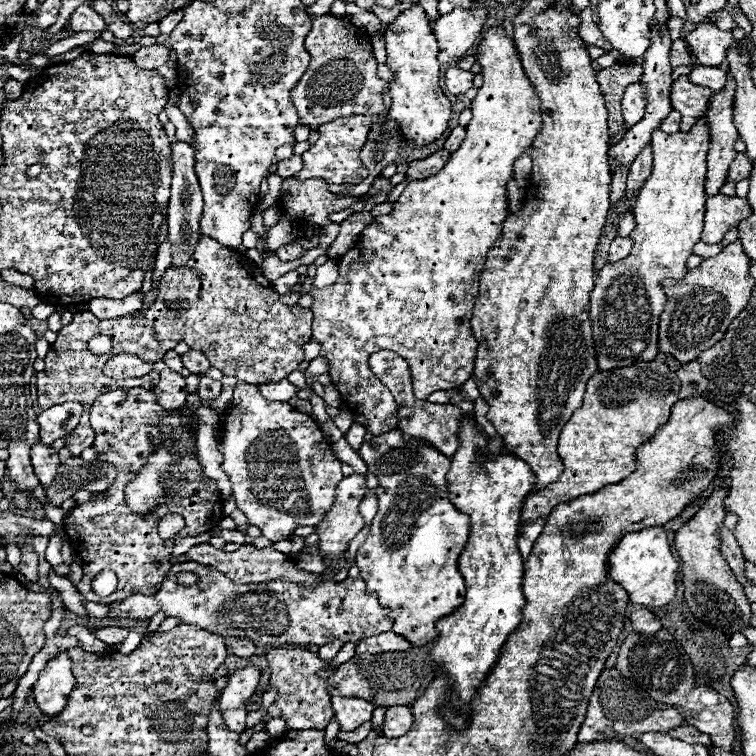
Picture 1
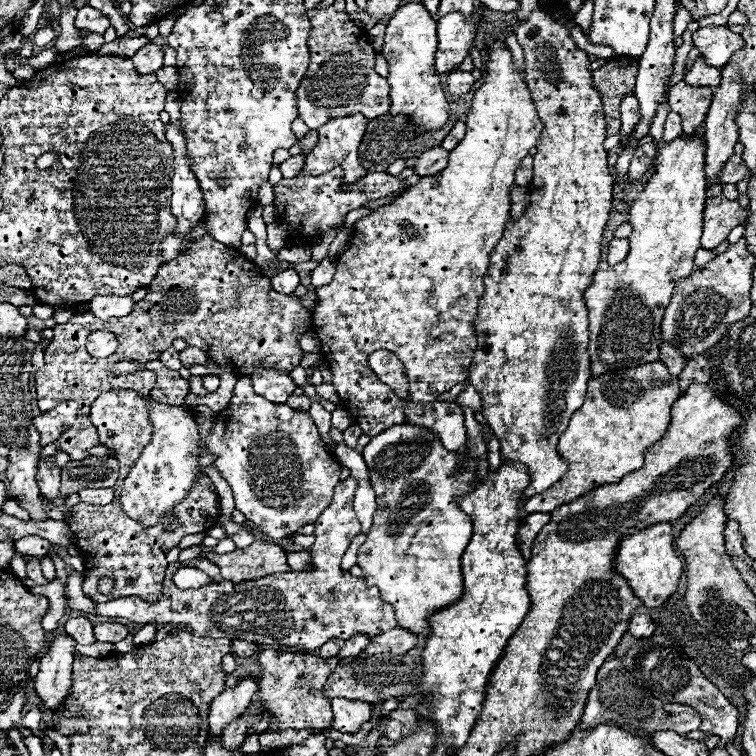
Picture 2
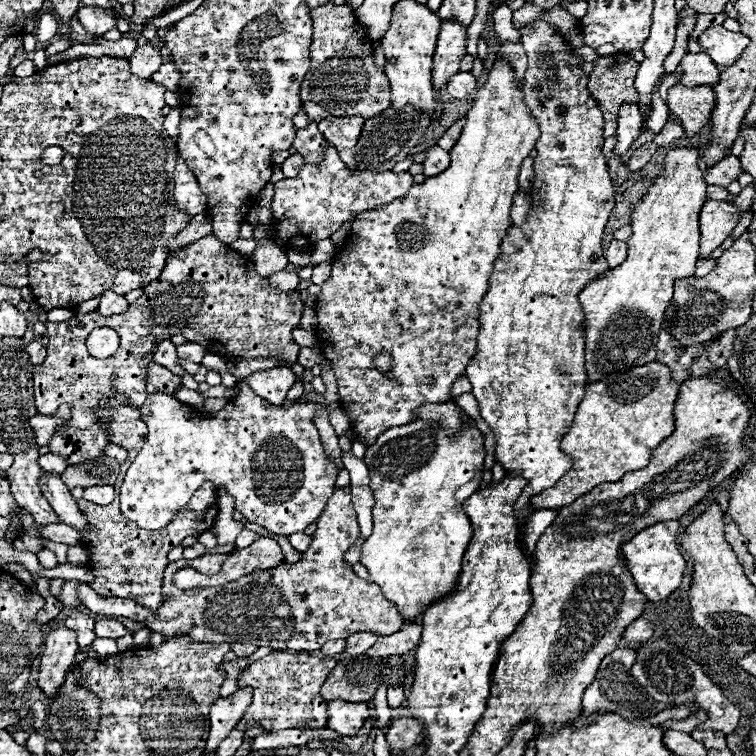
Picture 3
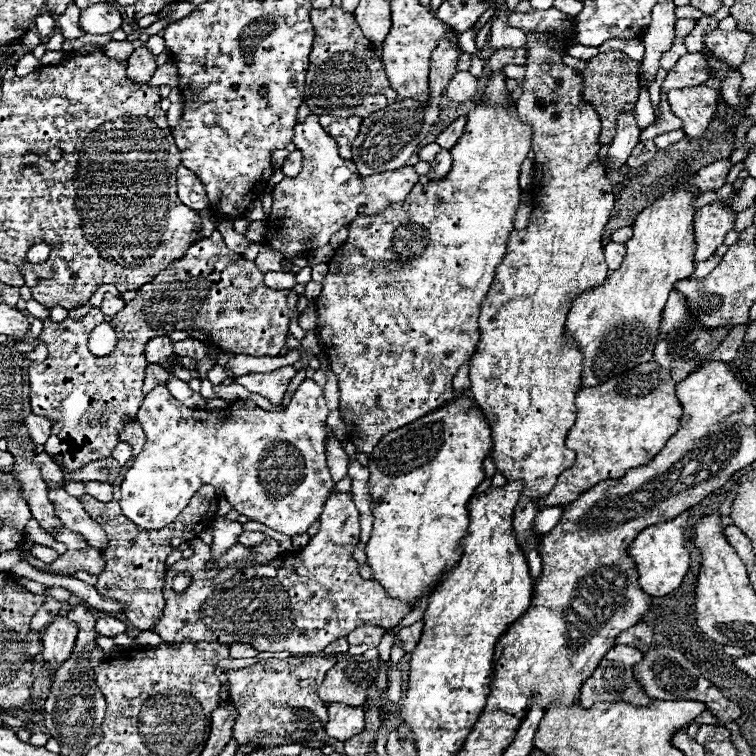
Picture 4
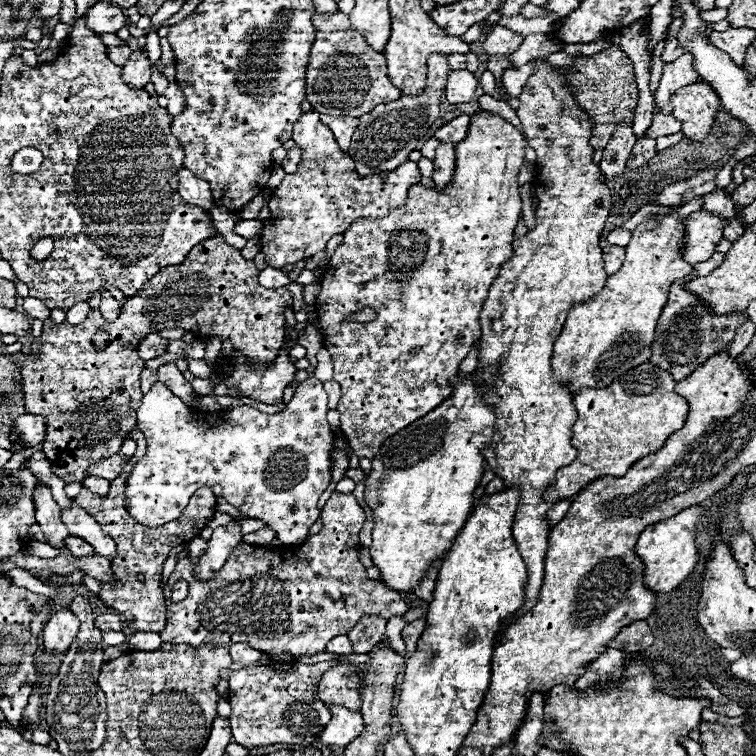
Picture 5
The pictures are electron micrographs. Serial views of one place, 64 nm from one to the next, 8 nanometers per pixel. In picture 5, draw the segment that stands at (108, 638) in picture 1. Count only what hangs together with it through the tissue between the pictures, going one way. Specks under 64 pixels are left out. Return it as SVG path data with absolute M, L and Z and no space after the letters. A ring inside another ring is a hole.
M100 614L96 618L96 628L102 632L120 632L124 626L116 614Z

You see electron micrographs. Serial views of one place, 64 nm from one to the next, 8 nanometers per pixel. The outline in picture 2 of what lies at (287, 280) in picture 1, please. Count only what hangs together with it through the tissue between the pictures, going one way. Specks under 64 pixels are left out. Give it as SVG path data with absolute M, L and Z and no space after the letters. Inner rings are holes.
M284 270L272 278L272 288L280 294L292 294L298 284L300 284L300 278L296 270Z

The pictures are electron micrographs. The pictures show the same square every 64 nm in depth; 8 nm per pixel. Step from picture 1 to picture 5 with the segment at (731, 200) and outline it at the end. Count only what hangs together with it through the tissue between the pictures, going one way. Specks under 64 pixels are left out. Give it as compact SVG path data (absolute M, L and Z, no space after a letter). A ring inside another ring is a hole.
M704 208L692 212L686 218L686 248L684 248L686 262L698 264L708 260L714 254L716 246L720 244L726 224L728 224L726 218L720 218Z

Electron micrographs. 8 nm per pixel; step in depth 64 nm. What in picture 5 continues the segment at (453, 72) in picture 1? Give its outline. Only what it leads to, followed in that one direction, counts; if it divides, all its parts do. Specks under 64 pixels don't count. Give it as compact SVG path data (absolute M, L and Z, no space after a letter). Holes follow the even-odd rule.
M452 70L448 74L448 82L446 82L446 100L450 104L462 104L462 102L470 102L476 96L476 86L478 80L472 72L468 70Z

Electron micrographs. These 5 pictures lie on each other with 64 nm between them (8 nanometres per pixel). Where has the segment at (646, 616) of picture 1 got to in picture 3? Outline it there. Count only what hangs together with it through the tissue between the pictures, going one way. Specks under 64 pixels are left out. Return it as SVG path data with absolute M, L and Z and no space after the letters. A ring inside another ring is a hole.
M636 618L636 620L624 630L622 640L644 644L644 642L648 642L648 640L652 638L652 632L654 632L654 624L652 624L652 622L648 622L648 620L644 620L644 618Z

